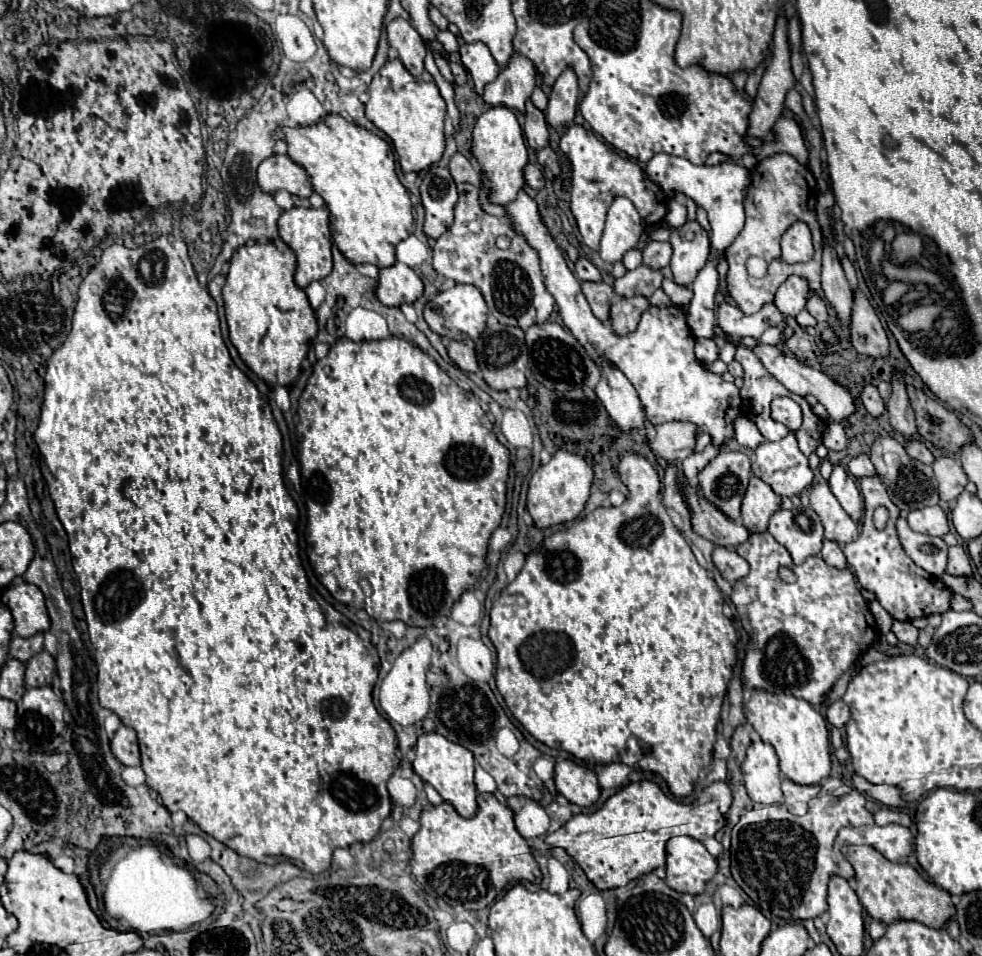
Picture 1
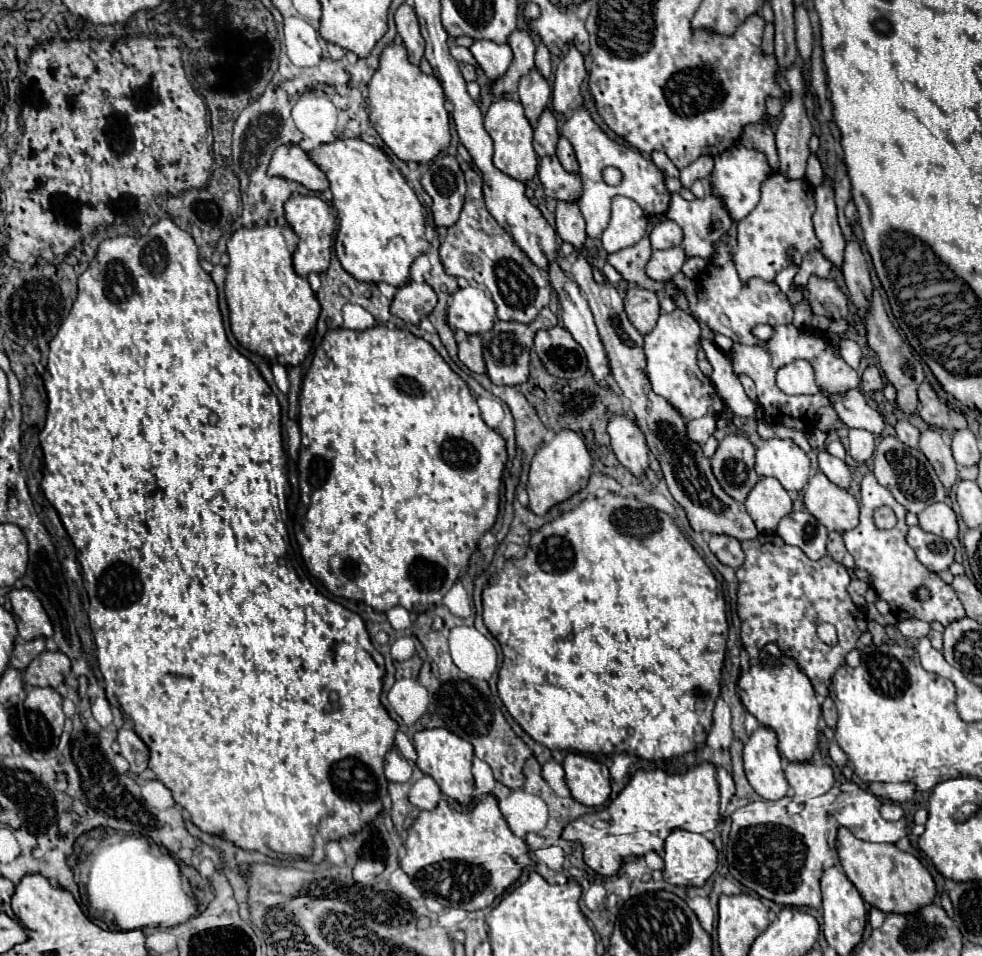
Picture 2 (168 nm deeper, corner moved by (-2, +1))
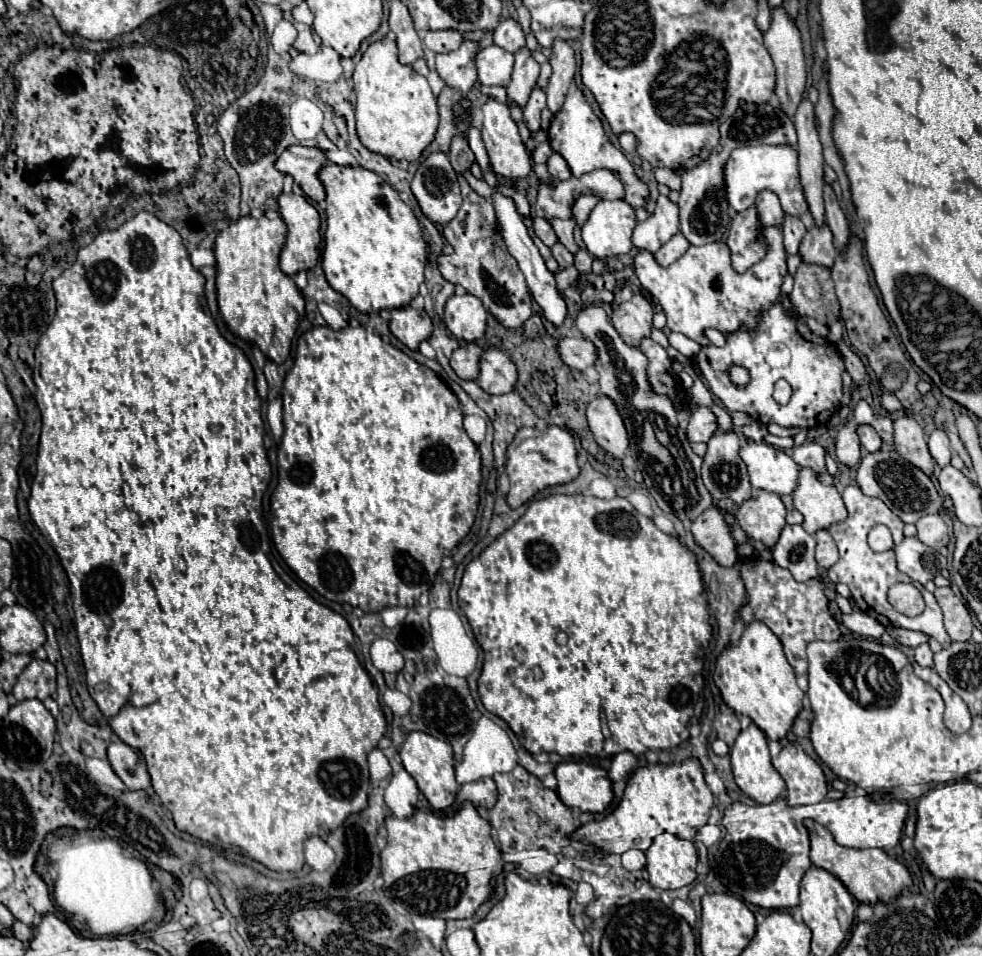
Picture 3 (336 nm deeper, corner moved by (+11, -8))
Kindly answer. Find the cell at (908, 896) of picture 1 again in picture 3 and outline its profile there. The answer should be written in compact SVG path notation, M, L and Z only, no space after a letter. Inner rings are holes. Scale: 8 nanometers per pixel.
M807 819L805 825L807 825L809 837L811 837L811 861L813 861L813 865L835 875L859 903L869 903L869 905L875 905L877 901L889 903L891 899L899 897L905 889L909 889L913 885L907 867L903 863L899 863L897 859L891 859L885 851L841 847L835 843L831 831L825 829L823 825L819 825L811 819Z

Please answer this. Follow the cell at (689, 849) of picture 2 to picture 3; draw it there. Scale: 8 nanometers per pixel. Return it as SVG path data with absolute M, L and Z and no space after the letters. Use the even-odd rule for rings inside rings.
M661 833L647 849L647 873L651 887L679 889L697 879L697 849L691 841Z

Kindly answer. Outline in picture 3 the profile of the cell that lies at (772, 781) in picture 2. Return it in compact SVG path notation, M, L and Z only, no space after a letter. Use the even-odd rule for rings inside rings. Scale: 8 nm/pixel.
M749 725L745 731L739 733L739 737L735 739L735 745L731 747L729 755L731 769L733 769L733 775L735 775L735 783L755 803L761 803L761 805L773 803L783 793L785 783L783 783L781 775L775 771L775 767L771 765L767 737L757 725Z

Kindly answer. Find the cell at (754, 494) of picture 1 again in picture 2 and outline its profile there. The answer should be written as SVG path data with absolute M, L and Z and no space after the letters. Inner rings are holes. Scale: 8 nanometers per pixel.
M760 478L744 506L762 534L776 532L778 522L792 512L792 500L776 478Z

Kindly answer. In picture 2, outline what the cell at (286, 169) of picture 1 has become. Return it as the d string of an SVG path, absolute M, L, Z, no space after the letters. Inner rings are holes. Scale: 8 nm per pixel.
M284 144L276 148L268 174L300 182L312 192L324 192L330 186L326 174L312 162L308 152L302 150L298 144Z

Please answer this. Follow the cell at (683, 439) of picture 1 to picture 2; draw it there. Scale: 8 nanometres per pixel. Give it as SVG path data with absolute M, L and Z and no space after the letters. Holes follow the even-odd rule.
M714 416L688 420L688 436L698 444L706 442L714 434L714 430L716 430L716 418Z

